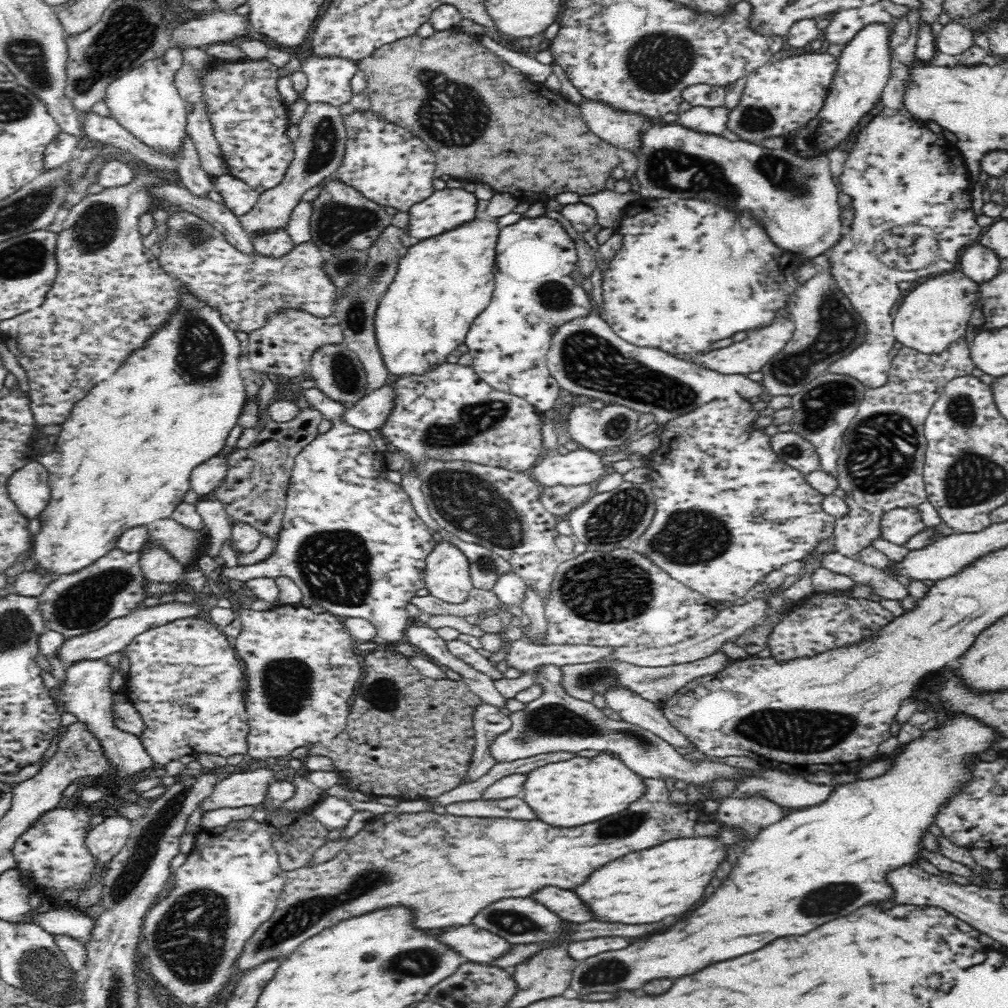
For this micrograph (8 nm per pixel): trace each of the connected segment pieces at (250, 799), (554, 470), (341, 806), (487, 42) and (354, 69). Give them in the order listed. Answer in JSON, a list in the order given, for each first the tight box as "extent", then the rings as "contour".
[{"extent":[199,767,275,812],"contour":[[[268,767],[242,773],[230,771],[226,778],[214,786],[212,794],[199,804],[199,808],[207,812],[218,808],[262,804],[268,785],[275,780],[273,771]]]},{"extent":[530,449,609,486],"contour":[[[577,449],[567,454],[546,454],[530,470],[540,486],[582,486],[606,476],[609,465],[602,461],[601,453]]]},{"extent":[312,795,356,830],"contour":[[[330,795],[323,796],[312,806],[314,818],[329,830],[344,829],[356,811],[347,799]]]},{"extent":[478,33,552,84],"contour":[[[488,33],[478,35],[478,40],[490,52],[498,54],[498,57],[502,58],[503,61],[514,66],[514,68],[520,69],[529,81],[544,84],[548,76],[552,73],[550,64],[542,64],[533,56],[507,49],[497,41],[494,41]]]},{"extent":[301,54,360,107],"contour":[[[311,54],[301,64],[308,85],[302,92],[302,98],[312,104],[325,102],[339,107],[349,102],[353,92],[350,86],[352,77],[360,72],[355,61],[337,56],[316,56]]]}]

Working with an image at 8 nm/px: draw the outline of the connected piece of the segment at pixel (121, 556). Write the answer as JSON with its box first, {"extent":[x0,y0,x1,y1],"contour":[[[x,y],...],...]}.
{"extent":[37,548,148,638],"contour":[[[118,548],[111,550],[102,558],[98,558],[94,564],[86,566],[86,568],[74,572],[74,574],[60,575],[37,596],[44,626],[46,630],[59,632],[67,638],[100,630],[110,620],[128,616],[139,608],[141,602],[148,596],[146,590],[144,590],[147,581],[144,571],[140,567],[140,551],[128,553]]]}

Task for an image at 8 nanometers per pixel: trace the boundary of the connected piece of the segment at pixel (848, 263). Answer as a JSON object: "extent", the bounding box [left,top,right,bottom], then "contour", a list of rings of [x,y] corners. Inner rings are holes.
{"extent":[825,112,984,388],"contour":[[[887,112],[878,113],[858,133],[856,144],[849,152],[848,159],[842,167],[839,176],[838,188],[840,192],[849,194],[854,207],[853,221],[850,229],[838,242],[837,246],[826,252],[830,262],[830,277],[834,284],[844,293],[844,296],[852,303],[858,314],[864,319],[866,325],[866,338],[860,344],[860,348],[852,350],[848,356],[832,364],[825,372],[845,374],[855,378],[860,384],[868,388],[880,388],[886,384],[891,368],[892,357],[890,350],[897,342],[893,332],[892,304],[900,300],[900,282],[912,282],[926,276],[949,273],[957,263],[957,254],[978,242],[984,229],[977,224],[974,214],[972,197],[973,185],[968,179],[966,162],[955,144],[950,144],[943,134],[930,131],[924,124],[907,113],[890,115]],[[926,225],[934,229],[938,241],[938,258],[922,270],[902,272],[898,269],[888,268],[878,259],[874,251],[874,243],[885,231],[893,226]]]}

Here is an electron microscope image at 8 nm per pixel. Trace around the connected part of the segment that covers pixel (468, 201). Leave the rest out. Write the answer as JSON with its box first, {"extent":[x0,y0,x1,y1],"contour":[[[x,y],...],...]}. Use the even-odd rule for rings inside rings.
{"extent":[407,188,476,241],"contour":[[[446,188],[436,190],[430,198],[410,207],[407,234],[424,241],[450,232],[462,222],[476,218],[476,196],[465,189]]]}

